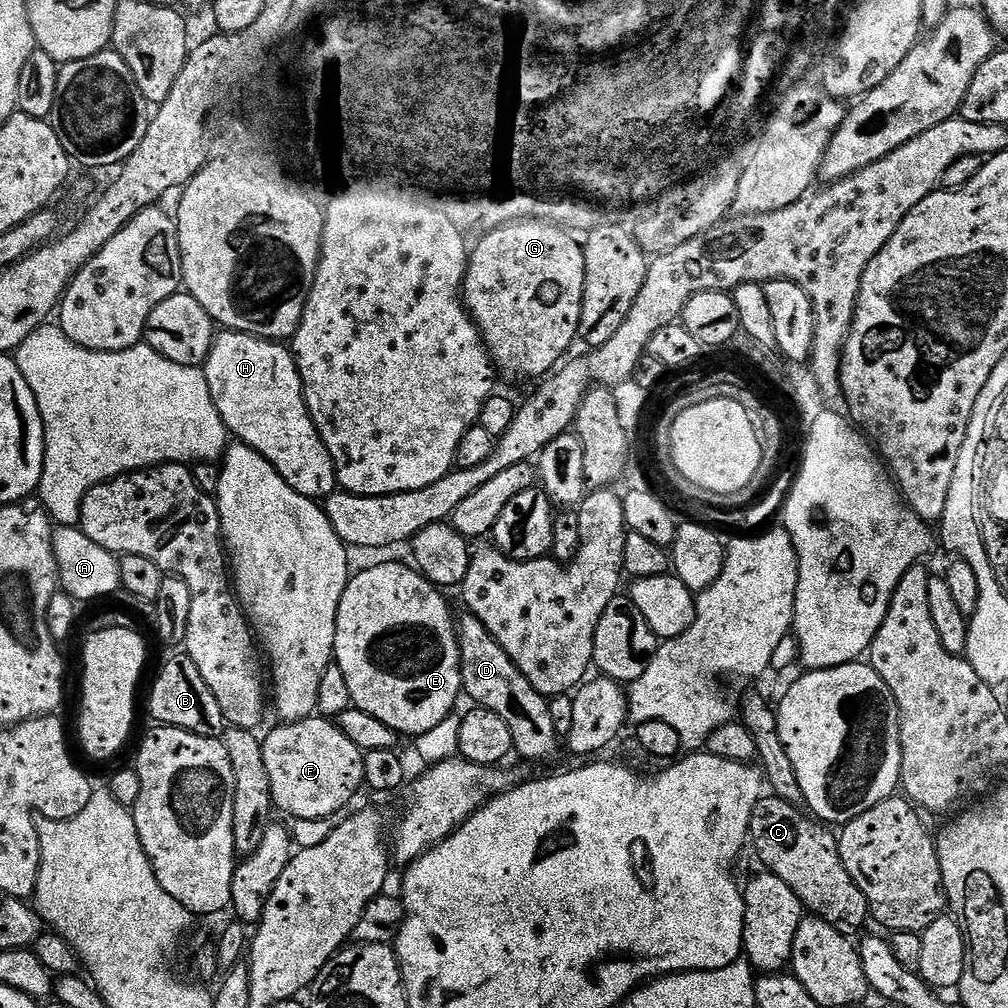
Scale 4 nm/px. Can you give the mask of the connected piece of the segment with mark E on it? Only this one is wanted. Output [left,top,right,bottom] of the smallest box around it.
[334,564,461,738]

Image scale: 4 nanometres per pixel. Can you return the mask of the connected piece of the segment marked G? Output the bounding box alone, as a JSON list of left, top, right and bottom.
[462,220,586,380]

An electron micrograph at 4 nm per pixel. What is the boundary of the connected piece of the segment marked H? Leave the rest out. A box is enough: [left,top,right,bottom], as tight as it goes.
[202,330,337,502]

